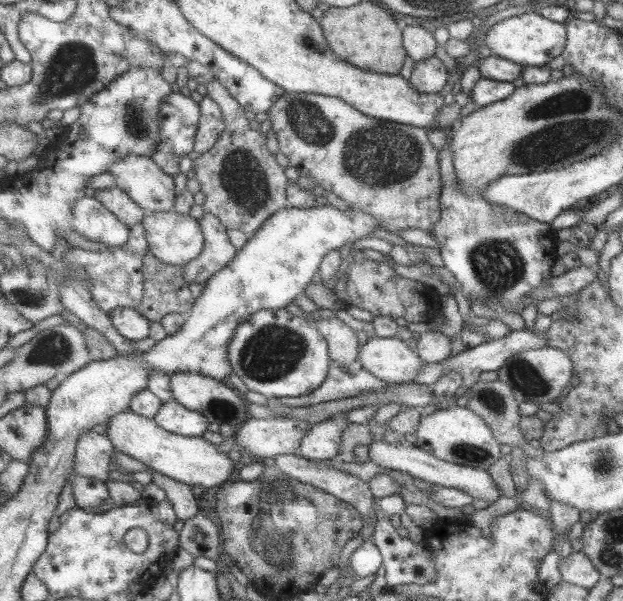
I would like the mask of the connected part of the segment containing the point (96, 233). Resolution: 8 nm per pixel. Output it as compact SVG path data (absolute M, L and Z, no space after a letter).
M83 196L74 212L74 230L88 240L112 248L123 246L131 236L132 229L118 220L97 198Z

